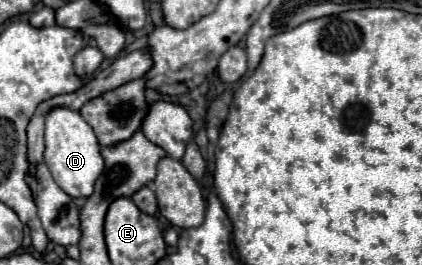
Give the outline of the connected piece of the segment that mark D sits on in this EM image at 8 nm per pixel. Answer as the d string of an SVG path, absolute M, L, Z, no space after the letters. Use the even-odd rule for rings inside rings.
M52 109L46 115L46 125L48 129L44 133L44 163L48 165L54 181L70 197L90 197L94 183L104 169L104 159L100 155L100 145L92 127L82 119L78 111L72 109Z

